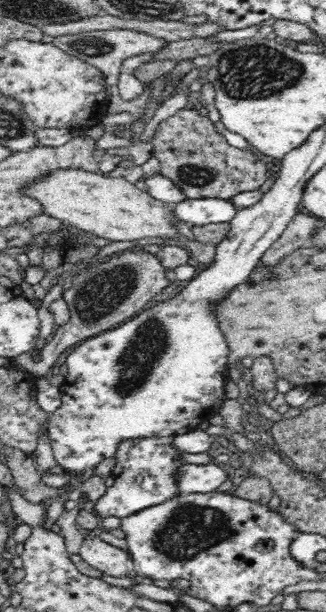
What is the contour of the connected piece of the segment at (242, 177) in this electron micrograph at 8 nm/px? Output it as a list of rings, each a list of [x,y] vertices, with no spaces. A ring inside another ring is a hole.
[[[180,109],[164,119],[152,139],[152,155],[159,160],[159,172],[178,185],[187,199],[229,199],[241,192],[260,188],[268,177],[266,164],[256,154],[252,154],[252,150],[248,152],[230,146],[224,135],[216,132],[212,121],[206,116],[200,116],[197,110]]]

